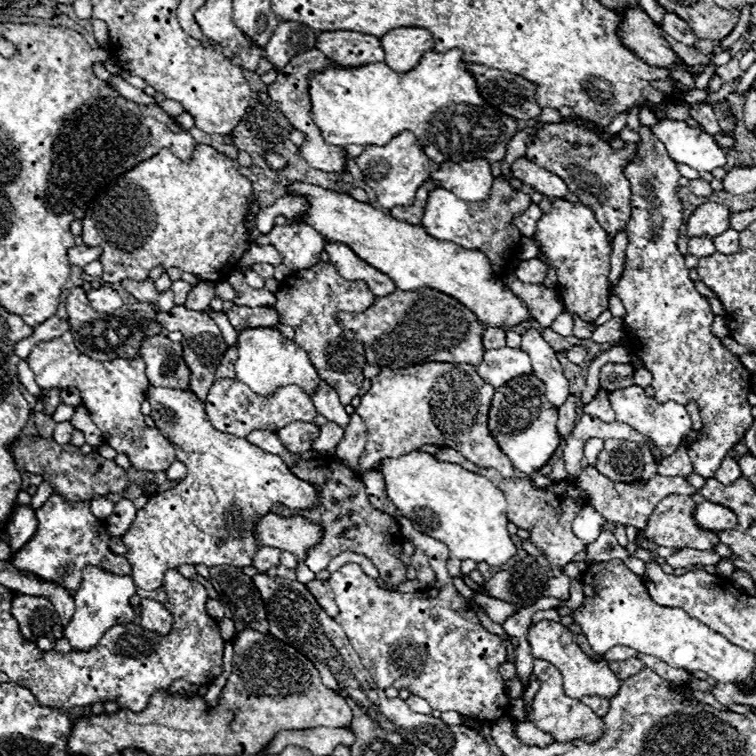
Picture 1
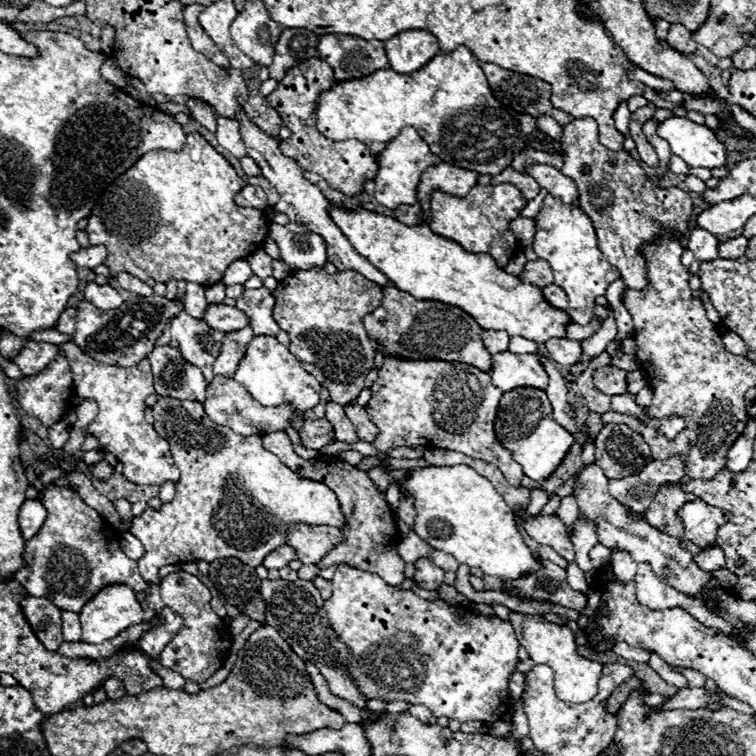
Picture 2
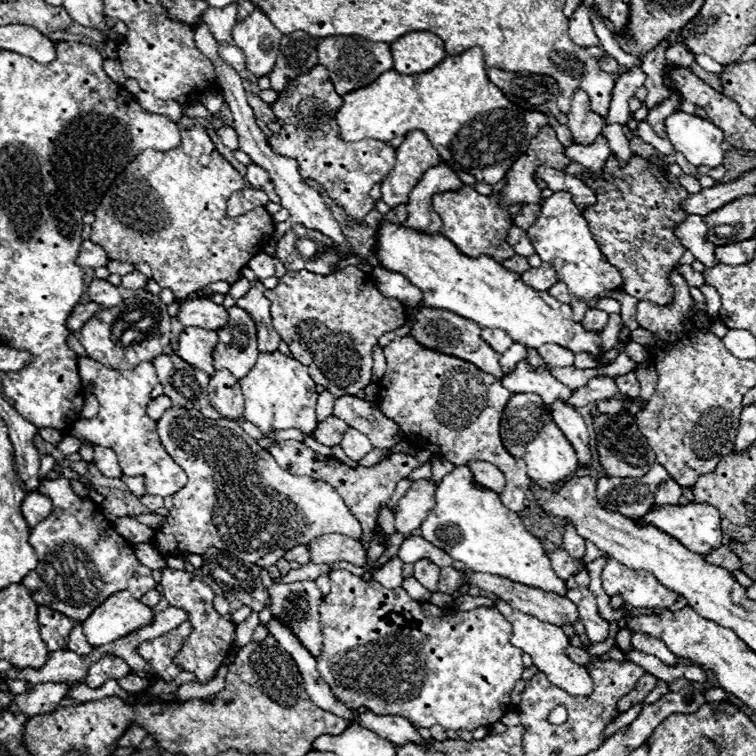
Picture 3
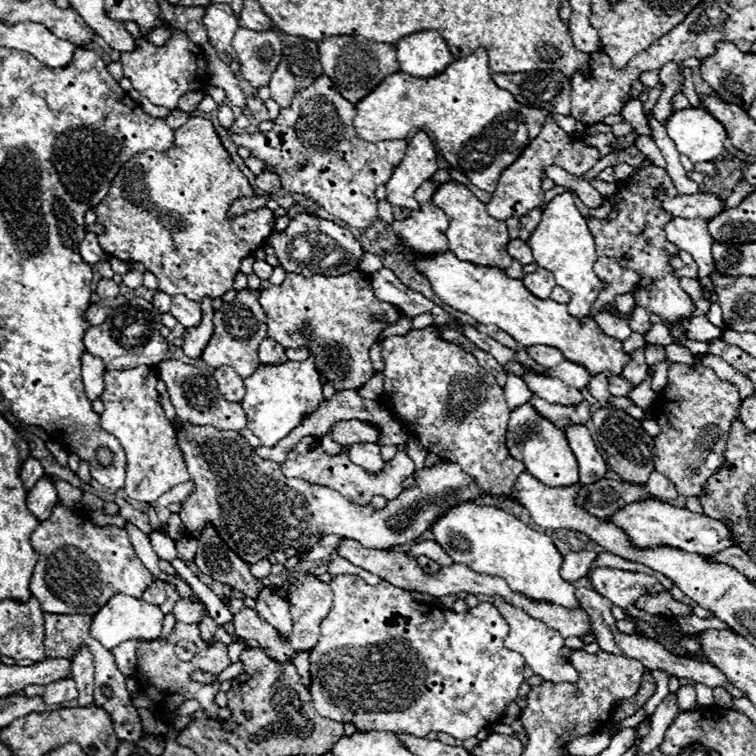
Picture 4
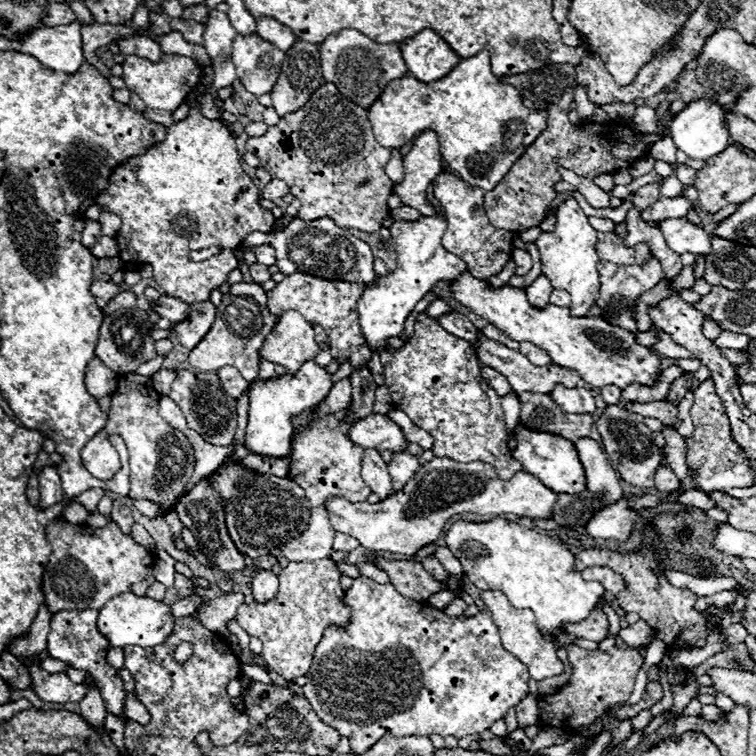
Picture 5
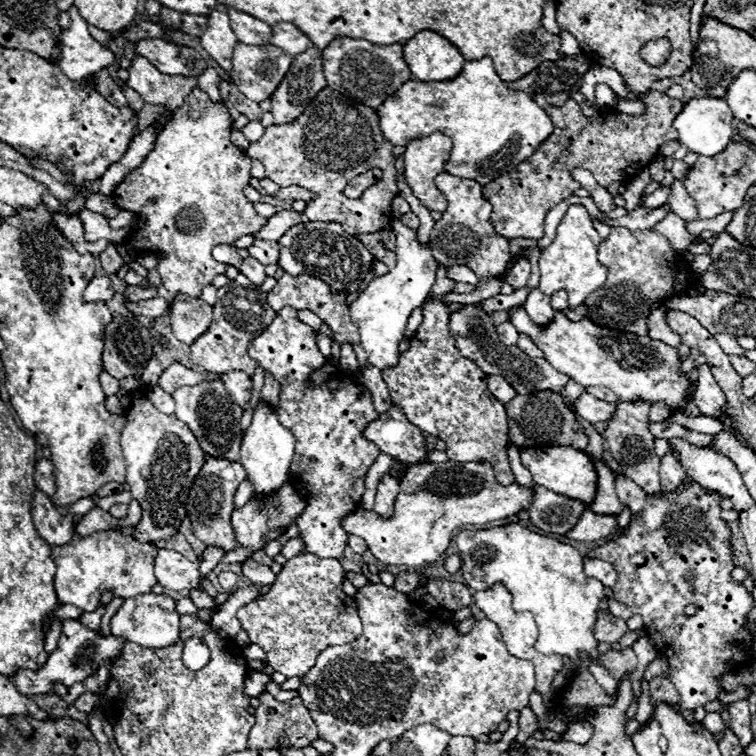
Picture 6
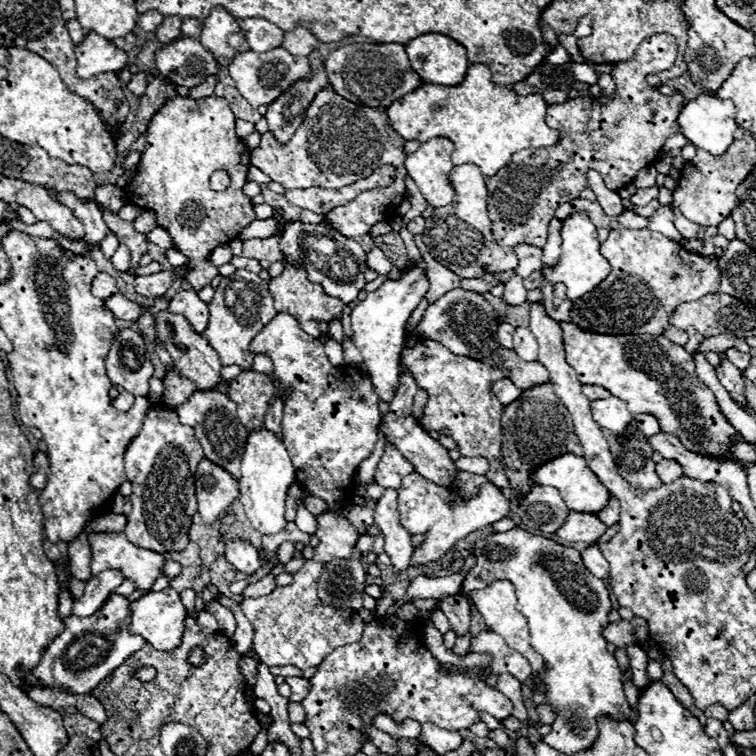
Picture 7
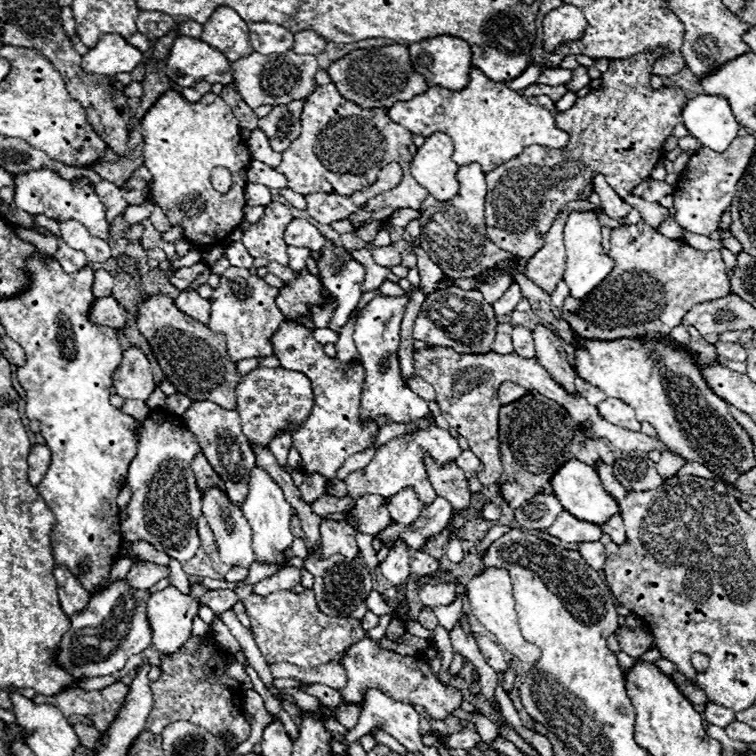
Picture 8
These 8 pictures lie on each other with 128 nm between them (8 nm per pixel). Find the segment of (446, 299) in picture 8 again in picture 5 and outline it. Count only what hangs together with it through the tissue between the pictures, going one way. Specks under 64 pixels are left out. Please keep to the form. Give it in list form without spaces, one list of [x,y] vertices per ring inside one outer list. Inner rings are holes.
[[[478,330],[478,342],[472,344],[476,358],[480,362],[480,366],[488,366],[488,368],[496,368],[496,372],[500,372],[502,376],[506,376],[508,384],[516,390],[516,392],[540,392],[540,394],[548,394],[552,392],[552,388],[556,384],[564,384],[566,388],[576,388],[580,382],[580,376],[576,372],[570,372],[568,368],[560,368],[556,364],[548,364],[544,368],[536,368],[526,356],[522,356],[518,350],[512,350],[504,344],[496,344],[494,340],[488,340],[480,330]]]

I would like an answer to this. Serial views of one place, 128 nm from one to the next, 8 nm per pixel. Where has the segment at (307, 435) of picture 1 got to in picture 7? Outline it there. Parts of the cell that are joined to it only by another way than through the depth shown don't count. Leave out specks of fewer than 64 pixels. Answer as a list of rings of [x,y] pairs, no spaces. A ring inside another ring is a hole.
[[[408,370],[400,372],[398,392],[396,392],[394,400],[390,402],[390,412],[386,414],[380,430],[382,430],[384,438],[386,438],[386,442],[392,444],[392,446],[396,446],[396,448],[402,452],[402,456],[406,456],[406,458],[412,462],[414,470],[416,470],[420,476],[432,480],[434,484],[440,484],[440,486],[452,490],[452,484],[456,482],[456,472],[458,472],[458,468],[454,466],[454,460],[448,456],[448,450],[446,450],[442,444],[438,444],[434,438],[430,438],[428,432],[426,432],[424,428],[420,428],[420,426],[416,424],[416,420],[410,416],[412,398],[414,398],[416,390],[418,390],[418,386],[416,386],[416,380],[412,378],[412,374],[410,374]]]

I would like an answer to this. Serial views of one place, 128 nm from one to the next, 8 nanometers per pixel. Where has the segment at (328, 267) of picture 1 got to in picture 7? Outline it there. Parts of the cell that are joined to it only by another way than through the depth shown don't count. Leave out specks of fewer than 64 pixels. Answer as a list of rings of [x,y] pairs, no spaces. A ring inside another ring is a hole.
[[[284,262],[284,272],[278,278],[270,280],[270,296],[274,298],[274,308],[278,308],[278,312],[288,312],[290,316],[294,316],[298,320],[298,324],[304,326],[304,330],[310,336],[320,336],[320,322],[330,322],[332,318],[340,318],[342,316],[342,308],[344,304],[332,296],[328,296],[320,284],[312,284],[308,280],[308,274],[304,268],[296,268],[290,262]]]

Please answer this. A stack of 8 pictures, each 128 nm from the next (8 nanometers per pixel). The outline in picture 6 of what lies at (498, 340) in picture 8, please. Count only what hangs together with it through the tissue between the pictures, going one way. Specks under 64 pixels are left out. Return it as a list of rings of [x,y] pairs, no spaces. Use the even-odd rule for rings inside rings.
[[[502,322],[496,326],[496,332],[498,332],[498,338],[500,342],[508,344],[508,346],[516,346],[516,340],[518,340],[518,332],[516,328],[510,324],[510,322]]]

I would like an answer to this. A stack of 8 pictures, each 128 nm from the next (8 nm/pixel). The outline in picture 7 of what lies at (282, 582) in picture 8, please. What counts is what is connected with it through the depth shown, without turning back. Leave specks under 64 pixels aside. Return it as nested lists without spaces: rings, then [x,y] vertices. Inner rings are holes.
[[[268,574],[268,576],[264,576],[262,580],[258,580],[258,582],[254,582],[254,584],[248,584],[248,586],[244,588],[242,596],[244,596],[244,598],[260,598],[260,596],[270,594],[274,588],[276,588],[276,576]]]

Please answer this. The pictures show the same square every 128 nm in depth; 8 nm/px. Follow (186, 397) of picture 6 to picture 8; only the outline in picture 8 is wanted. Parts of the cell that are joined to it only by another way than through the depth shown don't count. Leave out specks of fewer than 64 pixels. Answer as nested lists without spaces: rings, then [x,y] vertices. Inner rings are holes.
[[[192,402],[192,406],[182,416],[184,426],[194,432],[200,450],[212,464],[212,468],[218,472],[218,476],[224,480],[226,492],[232,502],[244,502],[248,494],[248,478],[254,464],[254,454],[248,444],[248,438],[240,430],[240,416],[236,410],[224,410],[214,402]]]

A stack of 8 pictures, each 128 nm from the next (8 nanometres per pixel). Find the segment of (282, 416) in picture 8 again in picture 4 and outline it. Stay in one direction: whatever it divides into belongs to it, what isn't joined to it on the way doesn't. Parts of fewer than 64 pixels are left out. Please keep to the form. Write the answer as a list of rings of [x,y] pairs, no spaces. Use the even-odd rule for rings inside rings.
[[[228,366],[216,368],[212,376],[218,382],[220,394],[228,402],[240,402],[242,400],[242,396],[244,396],[244,380],[232,368],[228,368]]]

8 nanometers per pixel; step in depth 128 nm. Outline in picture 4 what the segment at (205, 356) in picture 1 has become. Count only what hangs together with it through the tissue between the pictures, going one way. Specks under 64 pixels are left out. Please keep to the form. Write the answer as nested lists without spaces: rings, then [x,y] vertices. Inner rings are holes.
[[[208,298],[208,300],[202,300],[202,312],[204,312],[204,316],[202,316],[202,320],[200,320],[200,328],[186,328],[186,332],[184,332],[184,336],[182,336],[182,340],[184,340],[184,344],[182,344],[182,350],[184,350],[184,354],[186,356],[190,356],[190,358],[200,358],[200,354],[202,354],[202,350],[206,348],[206,344],[208,344],[208,340],[212,338],[212,332],[214,332],[214,324],[212,324],[212,316],[214,316],[214,308],[212,308],[212,304],[210,304],[212,300]]]

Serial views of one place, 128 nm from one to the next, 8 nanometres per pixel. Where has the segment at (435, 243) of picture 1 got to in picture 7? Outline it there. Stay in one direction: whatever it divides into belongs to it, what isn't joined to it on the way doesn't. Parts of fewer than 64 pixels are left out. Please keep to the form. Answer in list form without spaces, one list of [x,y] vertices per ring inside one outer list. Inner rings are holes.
[[[560,322],[564,332],[566,362],[576,370],[582,384],[606,388],[612,396],[624,400],[636,414],[652,414],[664,434],[676,436],[684,448],[696,454],[724,458],[732,456],[732,436],[738,434],[720,412],[716,396],[708,390],[694,368],[692,356],[684,346],[664,336],[600,336],[580,330],[572,322]]]

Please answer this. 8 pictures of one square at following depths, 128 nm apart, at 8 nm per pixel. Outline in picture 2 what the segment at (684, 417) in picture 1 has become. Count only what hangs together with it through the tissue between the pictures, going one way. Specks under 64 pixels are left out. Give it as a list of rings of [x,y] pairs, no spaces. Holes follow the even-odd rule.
[[[624,394],[624,396],[612,396],[612,410],[628,414],[628,416],[642,416],[646,408],[636,404],[636,396]],[[668,418],[668,420],[650,420],[648,422],[654,428],[660,428],[662,434],[666,434],[666,438],[674,440],[674,436],[684,428],[684,420],[682,418]]]

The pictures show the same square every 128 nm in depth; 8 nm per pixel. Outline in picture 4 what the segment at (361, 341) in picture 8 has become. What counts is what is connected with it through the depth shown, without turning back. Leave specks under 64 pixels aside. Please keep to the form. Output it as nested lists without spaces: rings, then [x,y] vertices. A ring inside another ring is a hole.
[[[426,180],[416,192],[420,210],[410,212],[410,216],[402,222],[392,222],[396,236],[402,238],[410,254],[432,256],[448,250],[448,242],[444,236],[448,228],[448,216],[432,204],[432,194],[436,192],[436,188],[438,184]]]

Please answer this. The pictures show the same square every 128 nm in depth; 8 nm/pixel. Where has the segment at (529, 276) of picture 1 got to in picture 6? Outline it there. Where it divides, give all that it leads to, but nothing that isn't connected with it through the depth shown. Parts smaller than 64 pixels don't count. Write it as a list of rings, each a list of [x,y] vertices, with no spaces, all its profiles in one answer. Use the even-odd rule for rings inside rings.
[[[538,288],[530,290],[528,300],[524,302],[524,310],[532,318],[532,322],[538,326],[546,326],[554,318],[554,310],[550,306],[550,296],[542,294]]]

